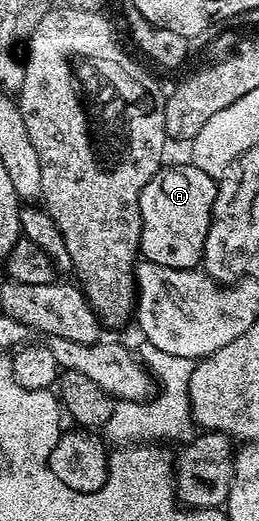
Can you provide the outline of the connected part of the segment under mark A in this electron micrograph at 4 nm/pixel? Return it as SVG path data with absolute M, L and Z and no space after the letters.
M192 163L169 165L160 168L159 174L145 183L145 191L141 191L139 252L161 267L194 269L203 260L217 181Z

